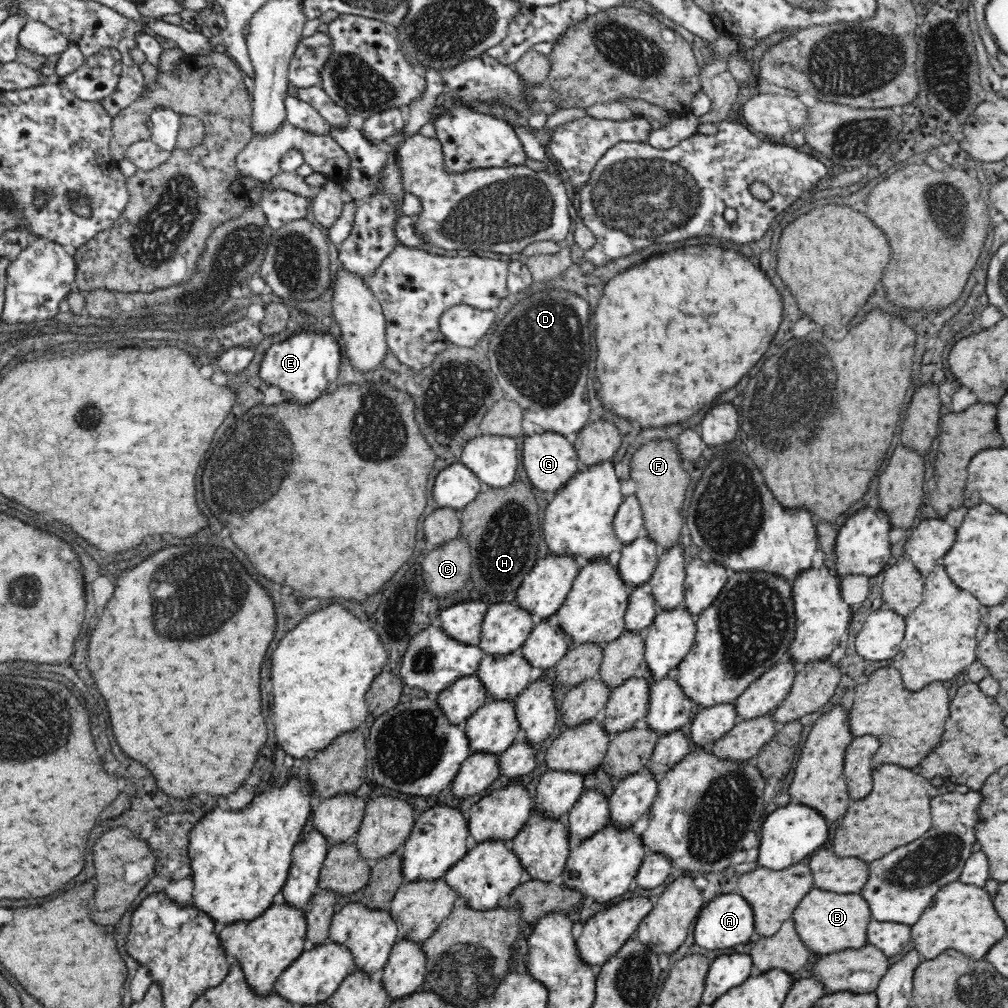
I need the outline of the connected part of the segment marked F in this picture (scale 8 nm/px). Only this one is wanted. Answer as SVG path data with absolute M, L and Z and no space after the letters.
M647 442L632 456L630 476L635 482L636 491L634 495L639 500L642 509L645 533L652 538L652 541L656 542L656 546L661 551L668 551L680 544L678 537L684 526L684 522L682 522L682 506L684 506L688 484L690 484L690 476L686 472L686 466L681 464L682 460L679 457L679 451L676 452L674 442Z

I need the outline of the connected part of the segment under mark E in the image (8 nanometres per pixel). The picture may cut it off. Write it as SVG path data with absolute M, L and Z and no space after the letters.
M306 328L300 334L294 334L268 348L260 365L260 378L268 387L276 386L282 390L286 401L310 404L324 392L330 394L340 370L340 358L340 345L331 334L312 333Z

